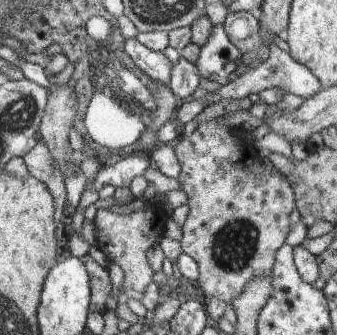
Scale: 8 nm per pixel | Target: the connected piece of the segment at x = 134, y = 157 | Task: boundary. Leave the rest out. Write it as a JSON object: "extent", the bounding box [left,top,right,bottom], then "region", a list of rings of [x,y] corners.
{"extent":[92,152,154,191],"region":[[[132,152],[124,155],[122,160],[111,166],[99,169],[94,177],[92,188],[96,191],[104,186],[128,186],[135,176],[141,176],[149,167],[154,166],[150,156],[146,153]]]}

